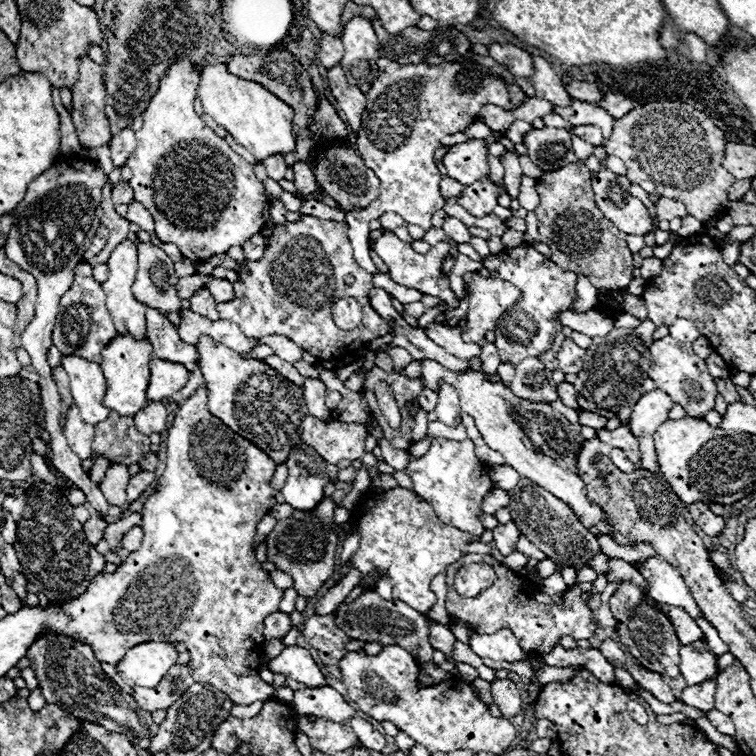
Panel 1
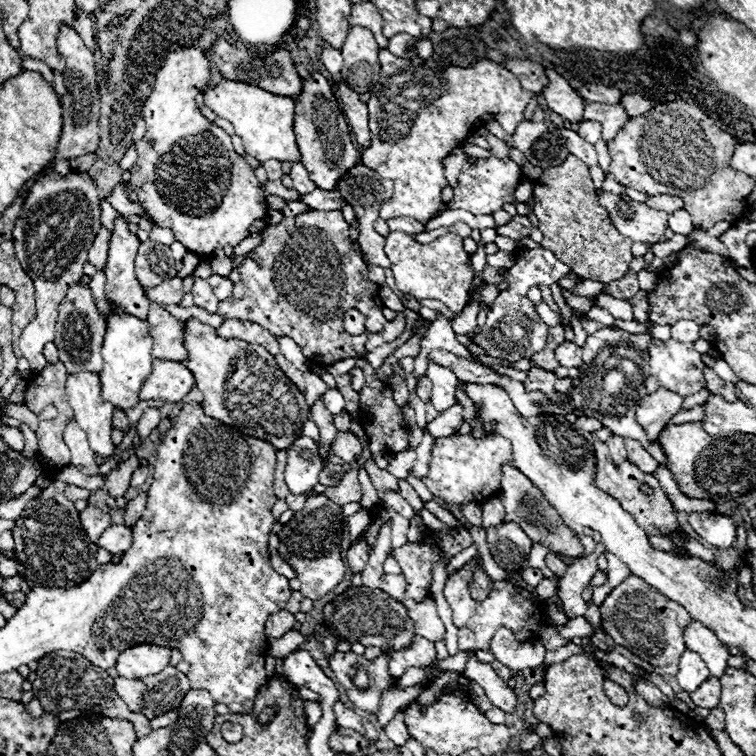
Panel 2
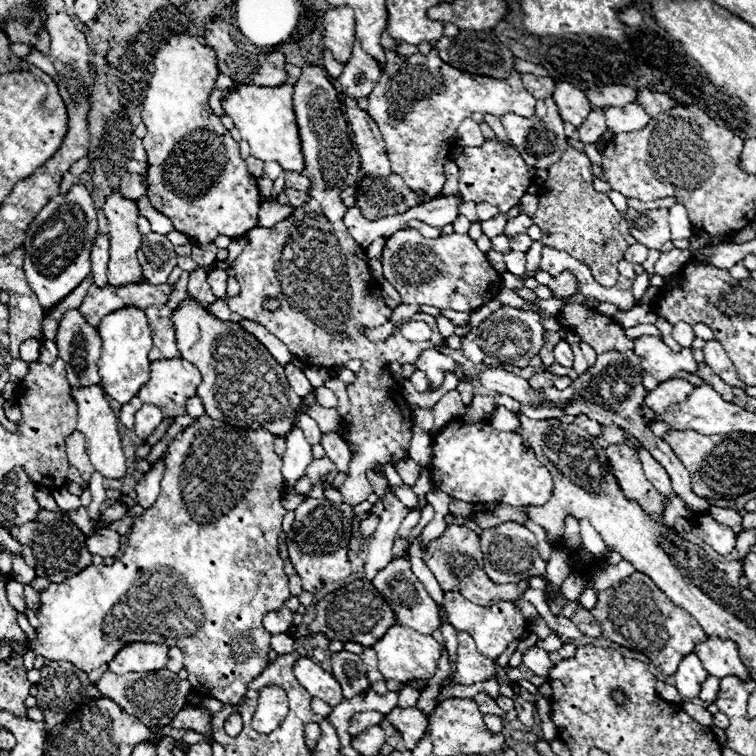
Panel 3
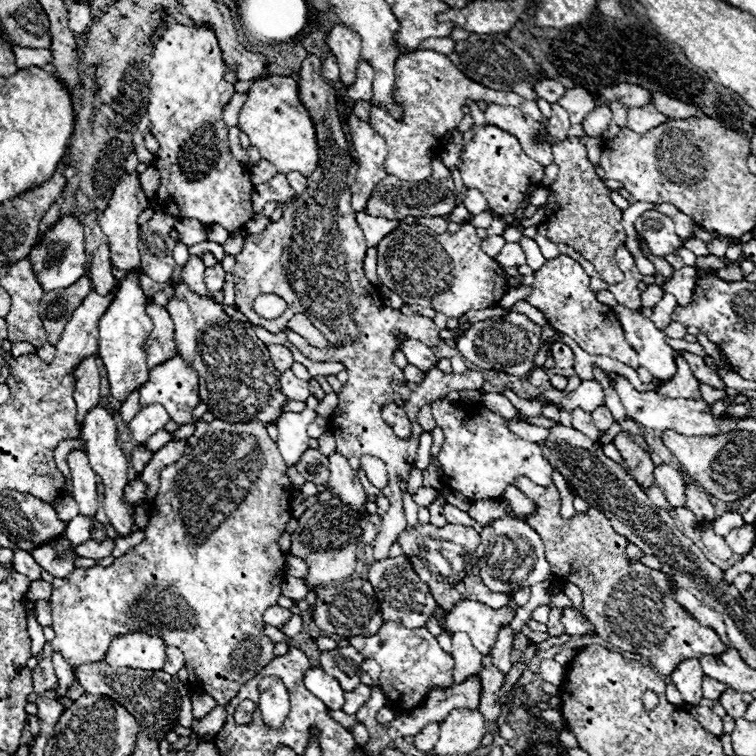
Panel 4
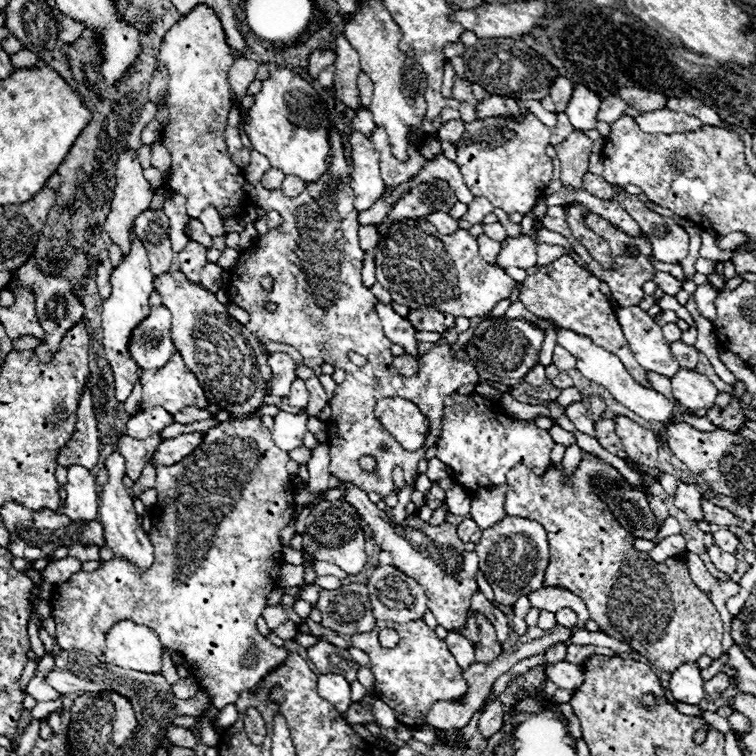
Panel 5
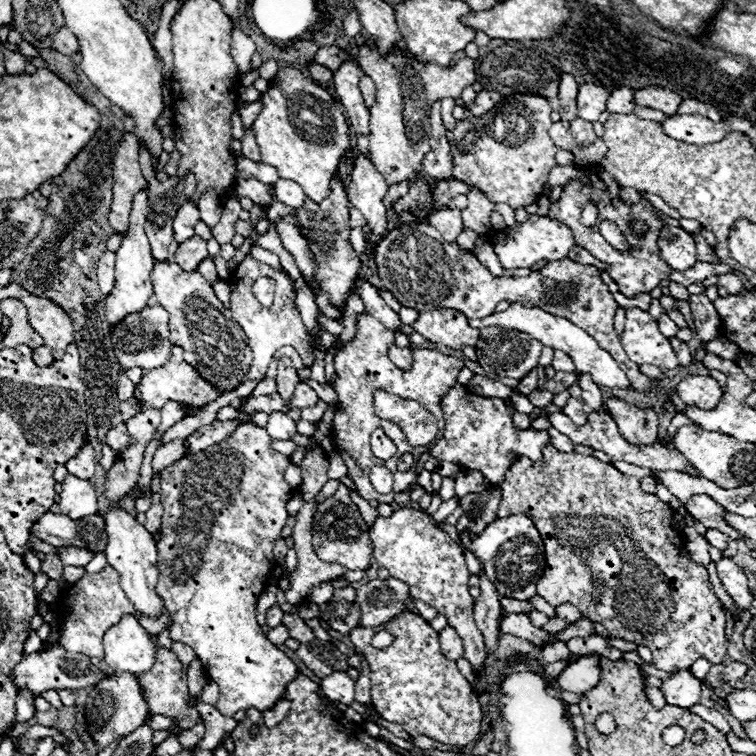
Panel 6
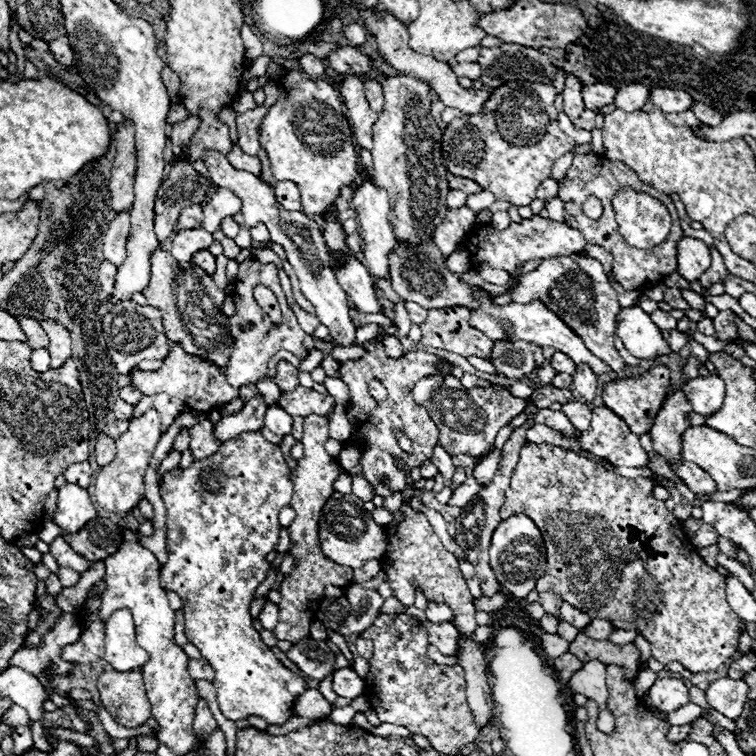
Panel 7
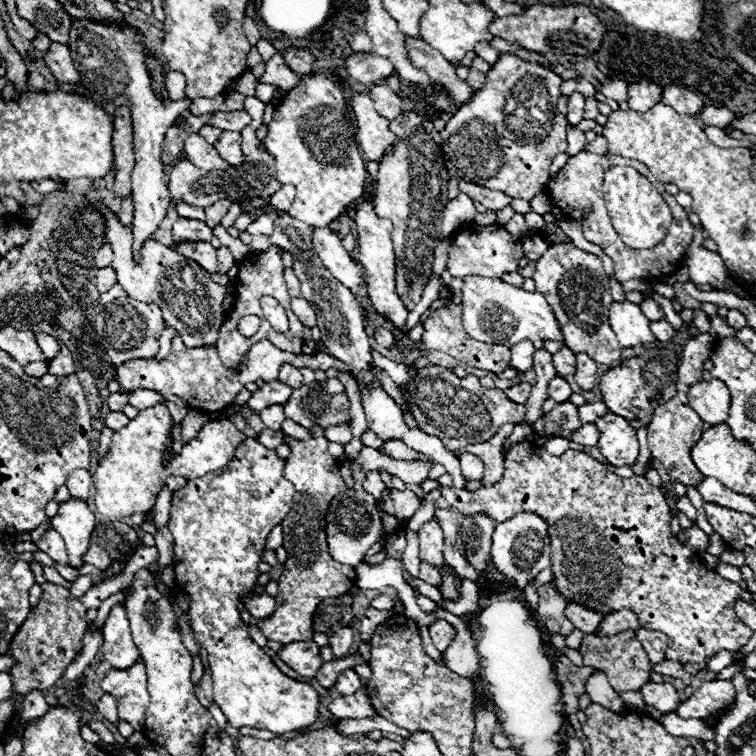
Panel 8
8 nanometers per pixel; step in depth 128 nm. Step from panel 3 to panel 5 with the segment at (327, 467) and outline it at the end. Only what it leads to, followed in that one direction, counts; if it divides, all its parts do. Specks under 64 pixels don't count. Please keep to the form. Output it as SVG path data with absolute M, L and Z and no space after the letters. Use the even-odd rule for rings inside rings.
M302 446L302 448L296 448L296 450L288 452L288 456L290 456L292 460L296 460L298 464L308 464L310 458L312 458L312 450L306 448L306 446Z

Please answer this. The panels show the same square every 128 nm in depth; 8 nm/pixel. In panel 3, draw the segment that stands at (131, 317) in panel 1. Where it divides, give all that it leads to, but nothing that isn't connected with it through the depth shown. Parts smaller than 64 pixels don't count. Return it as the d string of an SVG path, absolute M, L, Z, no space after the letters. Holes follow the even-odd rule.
M118 192L112 194L104 204L104 214L108 220L108 238L110 238L110 262L108 262L108 284L110 286L124 286L124 284L138 284L142 280L142 268L136 258L136 250L142 242L142 236L136 228L136 202L122 198Z

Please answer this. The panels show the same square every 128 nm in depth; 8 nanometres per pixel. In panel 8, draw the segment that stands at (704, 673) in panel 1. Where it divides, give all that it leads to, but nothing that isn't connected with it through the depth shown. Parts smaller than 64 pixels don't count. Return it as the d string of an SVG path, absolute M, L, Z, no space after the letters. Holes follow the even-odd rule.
M648 682L648 684L644 684L640 688L640 692L644 696L644 702L654 706L660 712L674 712L678 708L678 704L680 704L678 690L668 682L662 682L662 684Z

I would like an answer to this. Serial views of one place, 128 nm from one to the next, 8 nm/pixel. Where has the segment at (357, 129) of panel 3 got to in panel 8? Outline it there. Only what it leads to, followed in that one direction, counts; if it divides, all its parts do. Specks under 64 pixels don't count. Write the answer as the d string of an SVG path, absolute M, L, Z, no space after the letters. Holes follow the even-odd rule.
M360 200L354 208L354 222L356 222L356 230L358 230L358 252L360 252L360 264L364 266L366 272L366 290L368 296L372 300L372 304L386 314L386 318L392 322L394 328L404 326L408 310L402 306L398 294L396 294L396 258L394 258L394 248L392 248L392 224L388 218L378 218L378 214L374 212L374 204L372 200Z

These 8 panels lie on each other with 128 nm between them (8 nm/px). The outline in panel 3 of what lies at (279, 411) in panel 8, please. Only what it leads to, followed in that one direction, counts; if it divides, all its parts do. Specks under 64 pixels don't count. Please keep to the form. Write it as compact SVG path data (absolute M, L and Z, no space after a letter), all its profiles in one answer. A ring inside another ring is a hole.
M306 366L304 374L308 376L308 380L314 388L320 388L330 378L330 372L326 368L318 368L318 366ZM298 426L292 428L292 432L286 436L286 450L282 456L282 476L284 484L288 488L294 488L296 482L306 474L306 468L312 464L312 446L306 442L302 430Z

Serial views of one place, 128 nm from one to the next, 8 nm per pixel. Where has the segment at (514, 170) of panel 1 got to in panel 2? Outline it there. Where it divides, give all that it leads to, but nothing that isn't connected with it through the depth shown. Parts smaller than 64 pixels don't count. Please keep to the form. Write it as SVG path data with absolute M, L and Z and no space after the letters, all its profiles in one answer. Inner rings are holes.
M488 136L488 144L490 144L490 156L494 156L494 158L498 158L498 160L506 160L508 158L508 146L506 146L506 142L504 140L500 140L500 138L496 138L496 136Z

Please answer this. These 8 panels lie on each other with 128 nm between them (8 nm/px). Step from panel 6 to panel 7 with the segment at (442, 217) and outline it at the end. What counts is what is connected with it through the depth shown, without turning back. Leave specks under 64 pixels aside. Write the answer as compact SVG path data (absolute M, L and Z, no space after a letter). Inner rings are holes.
M460 206L460 208L448 208L446 218L436 226L432 240L436 242L436 246L440 248L440 252L444 256L450 256L456 246L466 238L466 234L472 230L476 216L468 206Z

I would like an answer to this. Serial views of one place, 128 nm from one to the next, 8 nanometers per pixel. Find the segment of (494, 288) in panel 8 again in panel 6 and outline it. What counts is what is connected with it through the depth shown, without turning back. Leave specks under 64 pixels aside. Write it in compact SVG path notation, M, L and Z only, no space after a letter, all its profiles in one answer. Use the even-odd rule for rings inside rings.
M512 302L508 306L508 310L504 312L494 312L492 316L486 316L484 320L469 320L472 328L484 328L484 326L504 326L504 328L516 328L518 332L528 332L532 338L540 340L544 346L552 346L556 350L568 352L568 356L572 356L574 364L576 364L576 372L578 374L590 374L592 380L598 386L606 386L606 388L622 388L622 390L630 390L630 380L626 378L626 374L620 370L618 362L610 356L610 352L602 350L596 340L592 336L588 336L584 330L576 328L570 320L560 318L560 316L552 316L540 308L524 308L516 302Z

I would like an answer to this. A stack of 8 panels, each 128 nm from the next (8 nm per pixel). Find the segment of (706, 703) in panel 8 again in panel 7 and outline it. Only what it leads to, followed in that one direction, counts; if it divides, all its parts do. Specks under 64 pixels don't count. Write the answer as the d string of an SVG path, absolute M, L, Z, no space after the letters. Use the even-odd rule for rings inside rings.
M720 678L706 690L706 698L714 710L730 720L736 720L748 700L748 686L742 680Z

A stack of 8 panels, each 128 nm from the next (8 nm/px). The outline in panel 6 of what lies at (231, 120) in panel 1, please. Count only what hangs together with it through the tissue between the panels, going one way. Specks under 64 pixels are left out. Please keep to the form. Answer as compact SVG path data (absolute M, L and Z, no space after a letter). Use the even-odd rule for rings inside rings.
M288 66L276 72L276 76L268 84L268 90L260 94L260 102L262 102L262 112L254 120L254 136L262 154L262 162L274 166L280 178L290 178L296 184L300 184L304 194L314 202L324 200L324 196L330 192L330 180L338 168L338 162L344 156L344 152L350 148L348 124L344 114L340 112L338 102L312 78L306 78L300 70Z

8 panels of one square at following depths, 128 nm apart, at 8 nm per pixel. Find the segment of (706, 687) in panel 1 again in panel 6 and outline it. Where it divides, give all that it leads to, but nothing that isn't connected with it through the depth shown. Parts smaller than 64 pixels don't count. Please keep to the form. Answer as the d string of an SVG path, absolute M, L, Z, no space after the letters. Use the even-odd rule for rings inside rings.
M730 662L724 666L720 678L722 682L730 682L730 680L736 680L736 678L742 678L746 674L746 666L742 662Z

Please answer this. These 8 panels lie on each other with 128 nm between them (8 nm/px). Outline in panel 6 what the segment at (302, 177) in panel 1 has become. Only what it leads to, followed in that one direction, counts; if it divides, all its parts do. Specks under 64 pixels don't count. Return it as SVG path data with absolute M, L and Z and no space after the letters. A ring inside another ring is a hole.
M280 178L274 184L274 188L276 188L276 196L278 196L278 200L282 204L286 204L290 208L300 208L304 204L304 192L302 192L302 188L294 180Z

